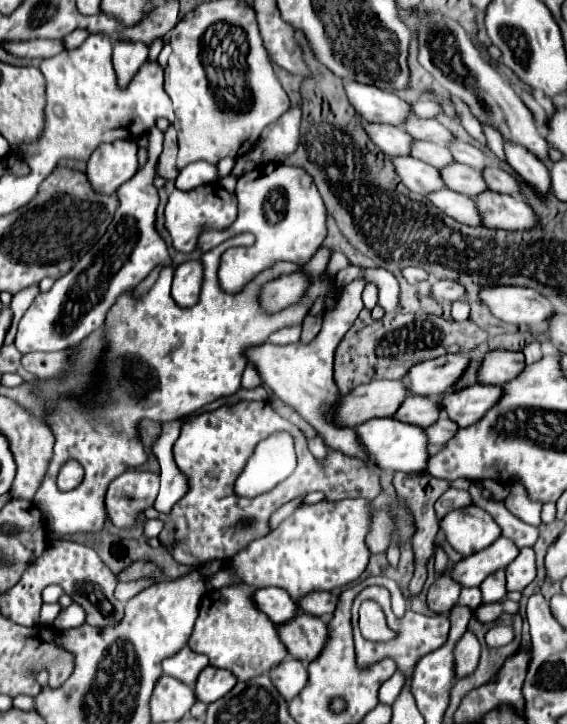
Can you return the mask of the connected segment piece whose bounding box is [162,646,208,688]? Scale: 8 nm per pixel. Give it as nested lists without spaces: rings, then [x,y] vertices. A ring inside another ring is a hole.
[[[188,646],[182,648],[182,652],[178,652],[176,656],[166,658],[166,660],[162,662],[164,674],[182,680],[182,682],[188,684],[190,688],[194,688],[200,672],[202,672],[206,666],[208,666],[206,656],[192,652]]]

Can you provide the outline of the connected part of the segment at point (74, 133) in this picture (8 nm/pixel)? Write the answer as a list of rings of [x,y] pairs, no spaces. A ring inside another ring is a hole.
[[[90,34],[80,48],[62,50],[60,54],[42,60],[40,72],[46,78],[46,110],[44,110],[46,112],[46,124],[44,124],[44,132],[38,140],[10,146],[10,150],[16,152],[22,160],[26,160],[26,164],[30,166],[30,174],[26,176],[26,180],[30,180],[30,184],[36,182],[39,186],[45,178],[54,172],[54,168],[58,166],[58,162],[62,158],[88,162],[92,152],[102,142],[118,140],[118,130],[128,130],[132,126],[134,118],[142,118],[142,134],[146,134],[150,128],[154,128],[158,118],[166,118],[166,120],[174,122],[172,102],[162,88],[162,82],[164,82],[162,66],[156,60],[146,60],[140,66],[140,70],[136,72],[136,76],[130,80],[130,84],[126,88],[120,88],[118,80],[116,80],[116,72],[112,68],[110,38],[106,34]]]

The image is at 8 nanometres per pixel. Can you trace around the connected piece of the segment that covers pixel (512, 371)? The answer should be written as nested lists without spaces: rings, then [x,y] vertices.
[[[508,350],[488,352],[484,358],[484,364],[480,368],[478,382],[502,386],[502,384],[514,380],[516,376],[520,376],[524,366],[526,364],[524,364],[522,352],[508,352]]]

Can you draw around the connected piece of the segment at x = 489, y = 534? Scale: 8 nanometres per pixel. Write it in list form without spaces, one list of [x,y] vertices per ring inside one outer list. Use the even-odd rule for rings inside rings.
[[[480,506],[460,508],[446,514],[440,520],[440,528],[444,530],[450,546],[462,558],[488,548],[500,538],[500,526]]]

